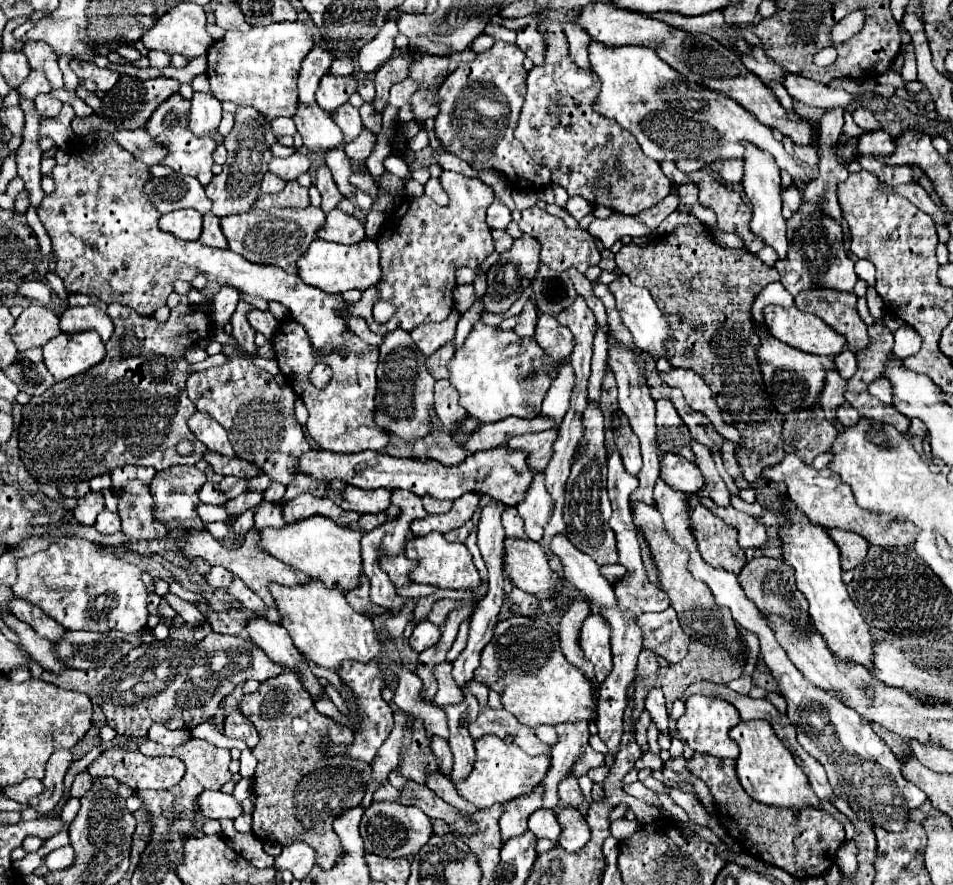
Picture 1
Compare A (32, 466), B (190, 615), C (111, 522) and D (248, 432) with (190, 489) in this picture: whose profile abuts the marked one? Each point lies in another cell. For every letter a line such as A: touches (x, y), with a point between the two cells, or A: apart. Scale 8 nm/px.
A: touches (174, 465)
B: apart
C: apart
D: apart

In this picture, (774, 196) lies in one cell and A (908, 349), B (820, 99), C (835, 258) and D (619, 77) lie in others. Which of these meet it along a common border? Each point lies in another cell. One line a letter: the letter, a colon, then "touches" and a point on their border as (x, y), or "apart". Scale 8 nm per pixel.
A: apart
B: apart
C: touches (787, 243)
D: touches (761, 150)

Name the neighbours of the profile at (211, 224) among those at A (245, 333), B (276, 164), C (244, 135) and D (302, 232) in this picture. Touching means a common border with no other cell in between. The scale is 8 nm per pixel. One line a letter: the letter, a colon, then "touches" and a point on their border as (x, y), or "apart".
A: apart
B: apart
C: touches (214, 215)
D: touches (223, 233)

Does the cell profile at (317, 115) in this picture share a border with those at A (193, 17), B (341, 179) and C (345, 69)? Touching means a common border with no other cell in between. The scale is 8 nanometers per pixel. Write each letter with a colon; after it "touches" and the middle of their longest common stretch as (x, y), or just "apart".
A: apart
B: touches (333, 148)
C: apart

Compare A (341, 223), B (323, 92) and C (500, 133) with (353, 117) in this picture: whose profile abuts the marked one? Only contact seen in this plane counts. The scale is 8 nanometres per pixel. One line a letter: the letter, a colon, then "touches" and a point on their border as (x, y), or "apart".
A: apart
B: touches (339, 106)
C: apart

